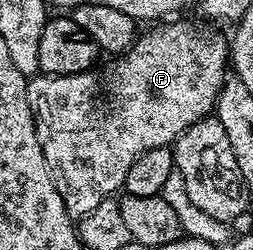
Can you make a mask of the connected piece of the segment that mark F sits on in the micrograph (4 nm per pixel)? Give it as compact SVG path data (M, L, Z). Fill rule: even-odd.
M168 20L163 24L156 24L153 30L148 30L137 37L131 50L127 51L119 59L117 66L109 68L105 74L96 74L97 72L85 72L82 74L71 74L70 76L58 76L57 74L39 73L27 79L28 84L28 104L32 119L36 125L36 135L38 144L42 144L42 156L46 156L46 164L52 173L52 179L56 185L56 190L62 196L62 204L66 206L66 212L74 220L84 218L102 200L113 197L117 191L123 187L126 180L126 172L130 172L130 164L142 156L142 152L150 152L150 148L171 147L186 128L190 128L196 122L209 117L216 109L216 98L220 94L220 89L224 83L226 75L230 70L230 42L227 37L223 38L220 34L211 34L208 30L199 30L190 22L176 22L180 20Z

